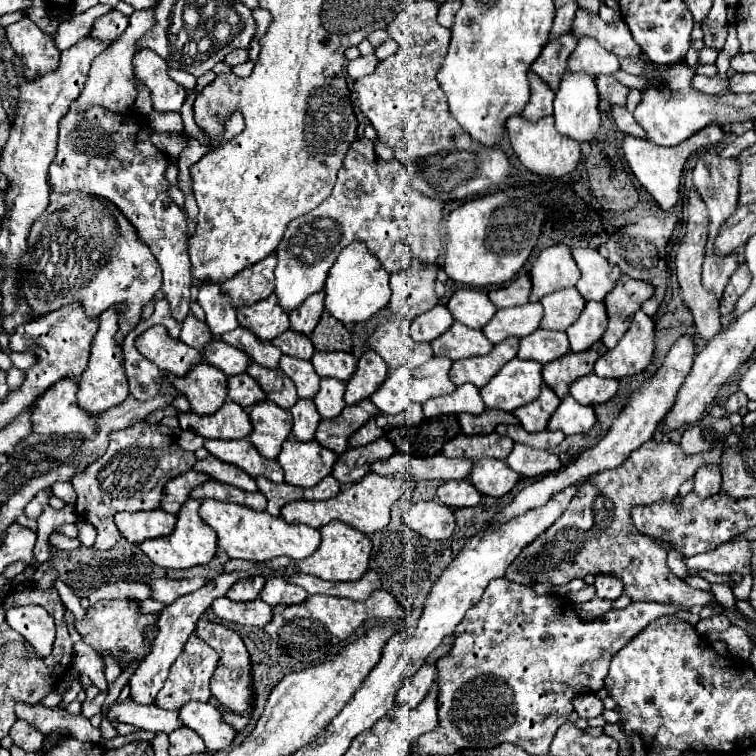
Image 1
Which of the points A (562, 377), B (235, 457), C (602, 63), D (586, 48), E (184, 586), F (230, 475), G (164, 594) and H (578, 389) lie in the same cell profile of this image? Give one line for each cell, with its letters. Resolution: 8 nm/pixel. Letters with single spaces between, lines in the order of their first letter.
A
B
C D
E G
F
H

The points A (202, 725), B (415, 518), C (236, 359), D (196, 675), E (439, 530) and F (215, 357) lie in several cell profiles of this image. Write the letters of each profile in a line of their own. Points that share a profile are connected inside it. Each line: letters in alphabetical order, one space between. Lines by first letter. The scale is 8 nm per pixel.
A
B E
C F
D

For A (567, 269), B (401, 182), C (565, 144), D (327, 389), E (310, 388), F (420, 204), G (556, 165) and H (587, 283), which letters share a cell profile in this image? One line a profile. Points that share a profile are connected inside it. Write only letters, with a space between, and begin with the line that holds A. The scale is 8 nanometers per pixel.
A
B F
C G
D
E
H

